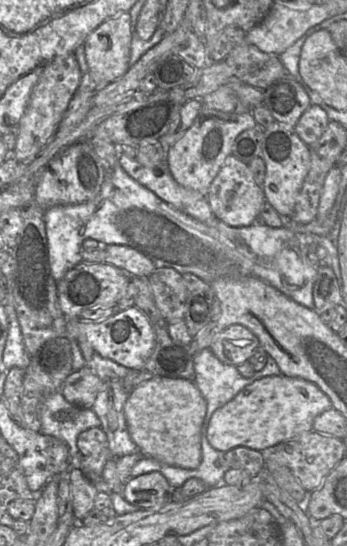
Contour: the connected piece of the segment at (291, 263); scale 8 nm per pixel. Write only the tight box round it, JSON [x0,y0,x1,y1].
[45,162,326,310]

